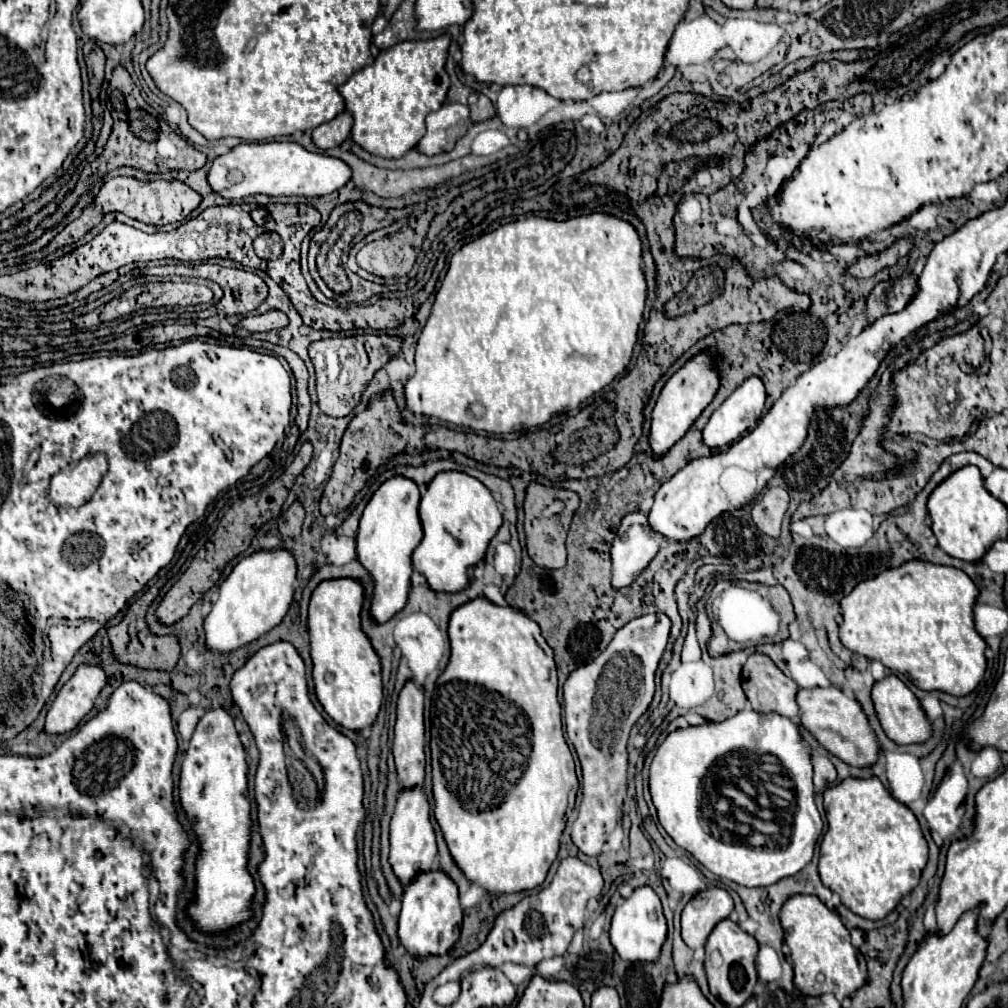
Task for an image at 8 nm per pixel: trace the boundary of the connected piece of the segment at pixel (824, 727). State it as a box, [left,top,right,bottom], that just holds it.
[797,685,879,767]

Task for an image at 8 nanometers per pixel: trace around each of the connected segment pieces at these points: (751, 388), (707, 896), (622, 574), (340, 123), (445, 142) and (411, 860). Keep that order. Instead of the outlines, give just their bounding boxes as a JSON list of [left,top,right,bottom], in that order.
[[703,375,765,447],[681,887,733,949],[611,511,665,587],[311,111,353,151],[417,103,471,155],[389,787,437,883]]

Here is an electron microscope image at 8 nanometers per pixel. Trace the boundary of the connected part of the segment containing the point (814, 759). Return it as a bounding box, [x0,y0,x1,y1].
[811,751,837,789]

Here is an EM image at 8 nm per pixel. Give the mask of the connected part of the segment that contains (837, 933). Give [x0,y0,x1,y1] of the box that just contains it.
[781,895,867,1001]

